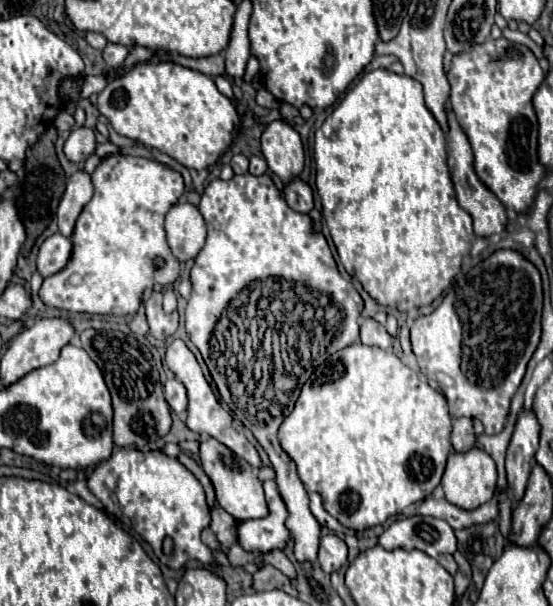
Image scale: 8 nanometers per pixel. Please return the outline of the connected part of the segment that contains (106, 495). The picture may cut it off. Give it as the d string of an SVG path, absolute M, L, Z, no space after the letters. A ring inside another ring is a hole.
M119 448L89 474L87 488L103 502L109 514L131 524L151 544L163 564L175 570L191 560L199 560L205 566L215 564L211 550L199 538L201 530L211 522L203 486L177 458L169 458L161 450L141 452L137 448ZM167 536L173 540L173 554L171 558L161 558L161 542Z

